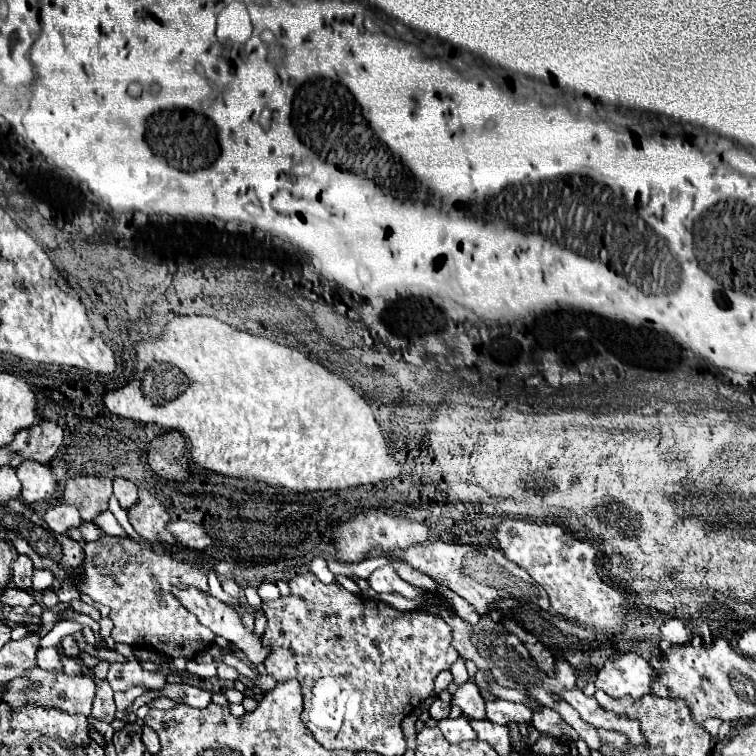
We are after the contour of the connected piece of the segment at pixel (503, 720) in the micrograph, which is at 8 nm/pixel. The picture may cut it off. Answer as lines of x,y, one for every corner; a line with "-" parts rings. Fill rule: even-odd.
490,700
486,702
486,718
496,724
520,724
522,736
526,736
526,728
532,720
532,710
524,704
514,704
506,700

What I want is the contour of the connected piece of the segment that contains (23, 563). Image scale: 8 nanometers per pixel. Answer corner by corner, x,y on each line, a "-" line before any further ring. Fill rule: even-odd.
16,558
14,568
12,568
12,580
18,588
22,590
30,590
30,578
32,578
34,566
30,558

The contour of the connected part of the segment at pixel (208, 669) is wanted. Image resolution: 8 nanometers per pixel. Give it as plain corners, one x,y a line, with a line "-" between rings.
191,659
186,666
186,671
203,678
207,678
217,675
217,666
213,662
203,663
201,661

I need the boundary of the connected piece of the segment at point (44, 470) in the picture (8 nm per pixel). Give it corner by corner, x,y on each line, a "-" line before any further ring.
26,462
16,468
16,474
22,482
22,500
26,504
42,504
52,500
56,482
50,472
50,466

